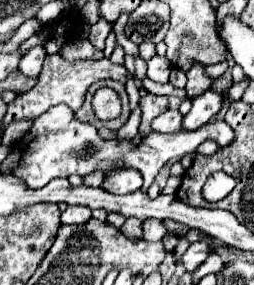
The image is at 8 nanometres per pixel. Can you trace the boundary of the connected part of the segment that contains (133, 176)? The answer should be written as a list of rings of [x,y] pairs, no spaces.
[[[118,170],[104,180],[102,188],[112,194],[132,194],[142,188],[142,174],[138,170]]]

